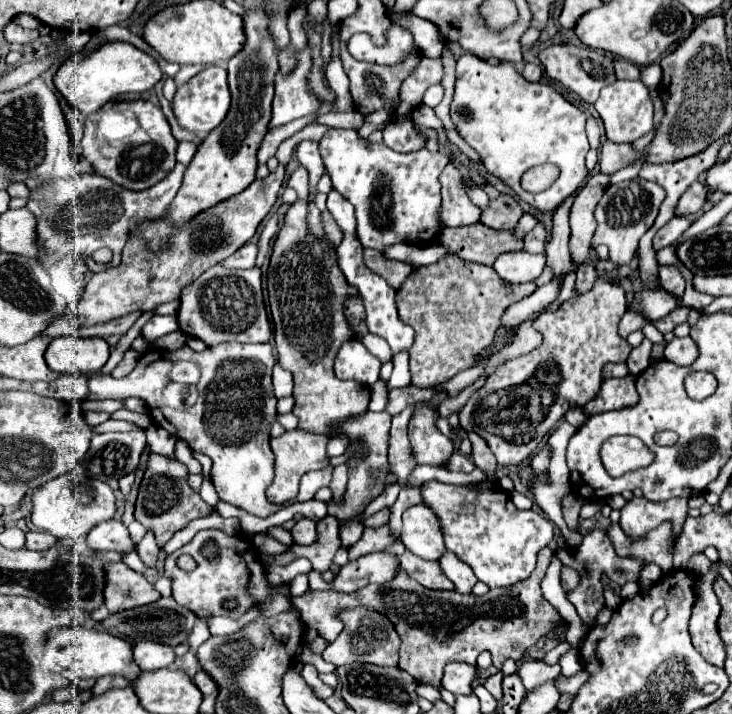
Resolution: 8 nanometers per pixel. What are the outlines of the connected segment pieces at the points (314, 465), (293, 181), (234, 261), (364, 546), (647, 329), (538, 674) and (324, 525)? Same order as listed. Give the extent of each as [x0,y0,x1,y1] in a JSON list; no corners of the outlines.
[[266,428,330,504],[287,166,309,199],[218,242,258,268],[348,526,394,560],[642,322,666,344],[518,660,560,690],[264,516,340,574]]

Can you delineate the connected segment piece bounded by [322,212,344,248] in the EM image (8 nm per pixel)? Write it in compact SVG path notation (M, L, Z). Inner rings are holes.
M324 212L324 214L322 214L322 220L324 220L324 224L326 224L326 236L328 236L328 240L332 240L332 244L338 248L340 242L342 242L342 238L344 238L342 228L336 224L336 220L332 218L330 212Z

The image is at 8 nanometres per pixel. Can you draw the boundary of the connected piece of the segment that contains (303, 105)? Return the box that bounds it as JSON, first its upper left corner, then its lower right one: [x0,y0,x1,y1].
[268,48,320,130]

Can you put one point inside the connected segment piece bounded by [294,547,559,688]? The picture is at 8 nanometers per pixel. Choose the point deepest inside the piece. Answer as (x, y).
(436, 628)

